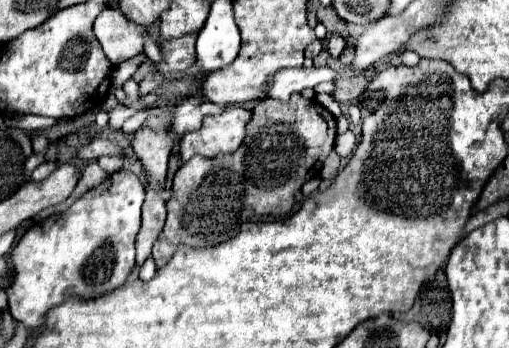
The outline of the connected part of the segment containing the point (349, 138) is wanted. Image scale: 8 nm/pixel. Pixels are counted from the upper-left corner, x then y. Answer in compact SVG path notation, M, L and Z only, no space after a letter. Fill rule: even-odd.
M348 129L346 133L342 133L342 135L338 135L338 137L336 137L334 151L338 153L338 157L340 157L340 159L350 157L350 153L354 151L354 147L356 147L356 135L354 135L350 129Z

